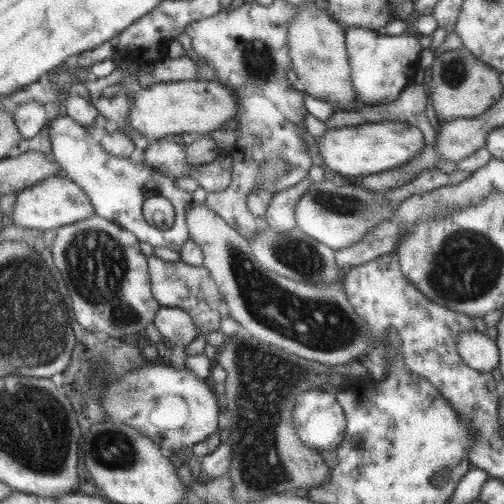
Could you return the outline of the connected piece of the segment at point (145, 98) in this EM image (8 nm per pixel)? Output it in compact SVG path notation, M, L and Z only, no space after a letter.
M184 80L184 81L168 81L163 83L155 83L135 93L134 103L131 102L131 113L129 116L129 127L133 131L145 134L150 140L156 140L164 137L179 138L185 132L206 135L212 130L222 129L222 126L235 118L236 111L239 107L239 98L237 94L225 84L218 80Z

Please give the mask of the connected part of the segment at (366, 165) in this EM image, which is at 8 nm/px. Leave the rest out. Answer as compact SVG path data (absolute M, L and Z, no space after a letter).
M382 120L358 126L328 129L316 138L318 152L330 170L352 179L399 167L422 150L424 135L408 121Z

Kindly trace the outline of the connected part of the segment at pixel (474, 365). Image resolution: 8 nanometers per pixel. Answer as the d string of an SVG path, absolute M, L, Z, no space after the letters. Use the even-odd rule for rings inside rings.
M465 330L456 339L456 346L462 361L476 371L492 373L500 367L497 342L480 331Z

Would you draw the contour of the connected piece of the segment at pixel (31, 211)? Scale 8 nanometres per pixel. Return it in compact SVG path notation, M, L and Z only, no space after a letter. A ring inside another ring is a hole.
M61 173L19 191L14 201L11 218L16 226L43 232L59 230L66 224L84 220L94 214L88 195L80 188L80 185Z

